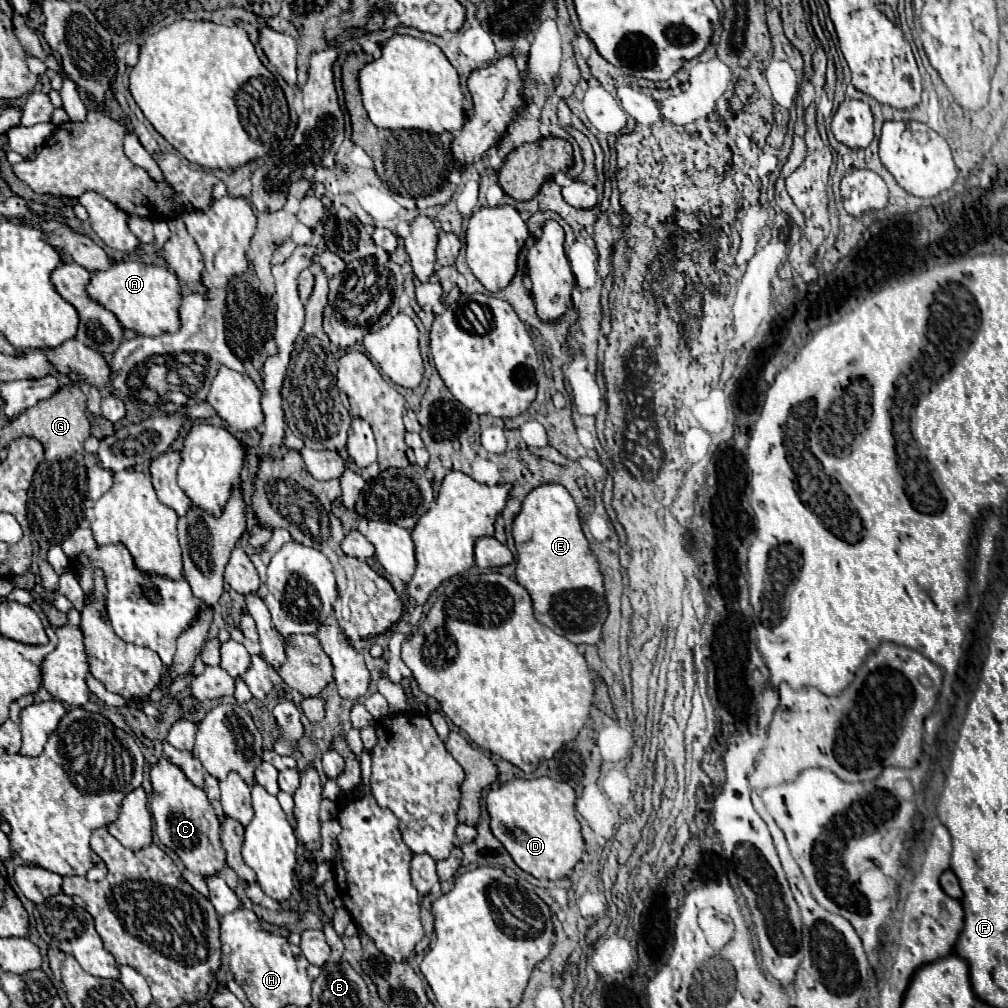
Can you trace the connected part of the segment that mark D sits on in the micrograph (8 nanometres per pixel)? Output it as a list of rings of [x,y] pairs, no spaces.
[[[550,777],[512,779],[486,795],[490,831],[522,871],[536,879],[562,879],[580,861],[584,851],[574,801],[574,789],[564,781]]]

